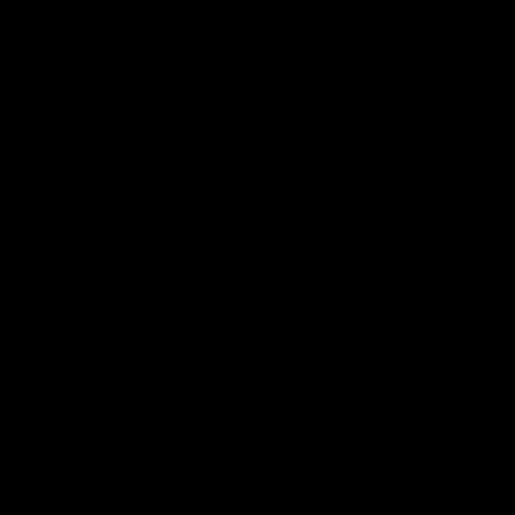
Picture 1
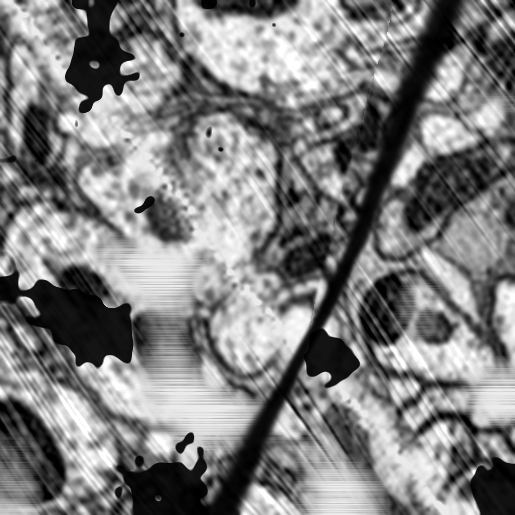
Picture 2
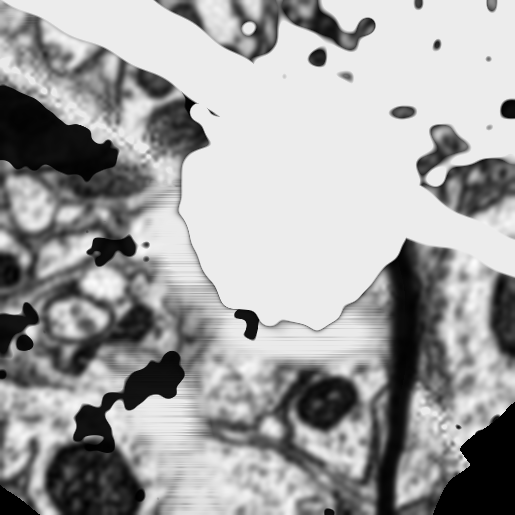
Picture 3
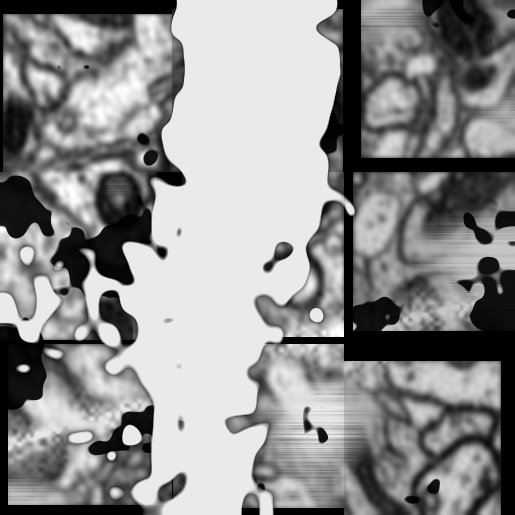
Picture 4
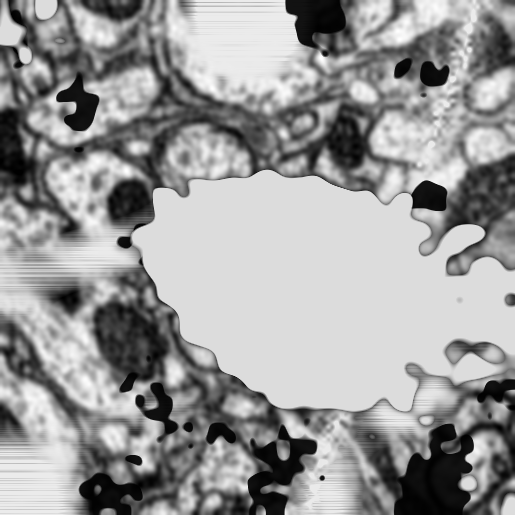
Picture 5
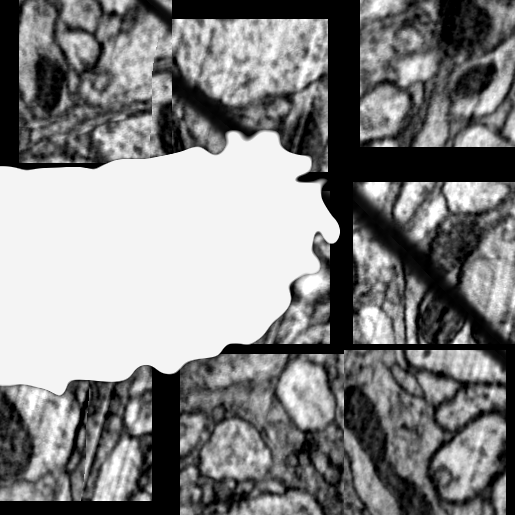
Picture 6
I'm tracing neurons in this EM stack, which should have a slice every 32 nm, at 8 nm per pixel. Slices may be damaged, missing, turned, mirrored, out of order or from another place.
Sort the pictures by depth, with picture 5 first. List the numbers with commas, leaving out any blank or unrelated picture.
5, 2, 4, 6, 3

